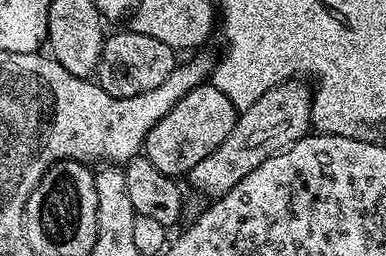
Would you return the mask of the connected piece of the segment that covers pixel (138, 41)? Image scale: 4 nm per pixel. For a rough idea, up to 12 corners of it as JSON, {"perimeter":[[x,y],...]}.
{"perimeter":[[154,37],[105,38],[94,75],[114,97],[170,77],[178,55]]}

